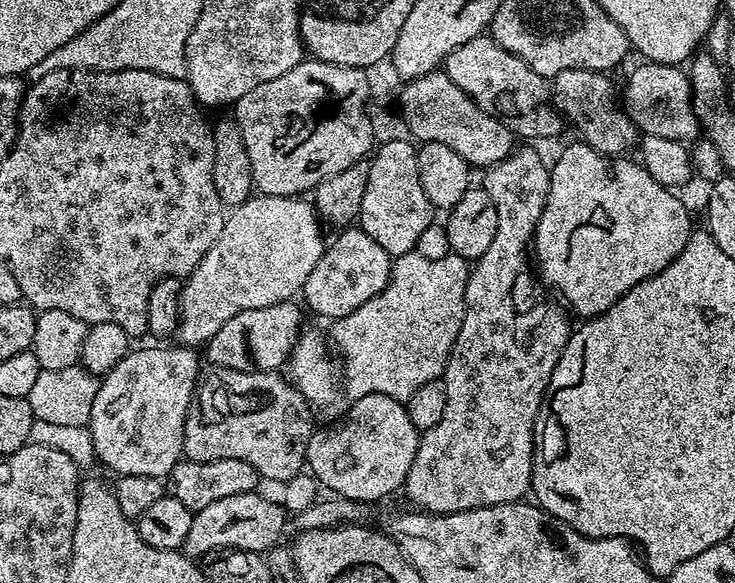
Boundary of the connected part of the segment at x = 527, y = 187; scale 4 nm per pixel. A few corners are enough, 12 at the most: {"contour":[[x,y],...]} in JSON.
{"contour":[[550,168],[483,173],[498,231],[466,282],[446,410],[403,491],[433,514],[514,504],[573,325],[516,312]]}

